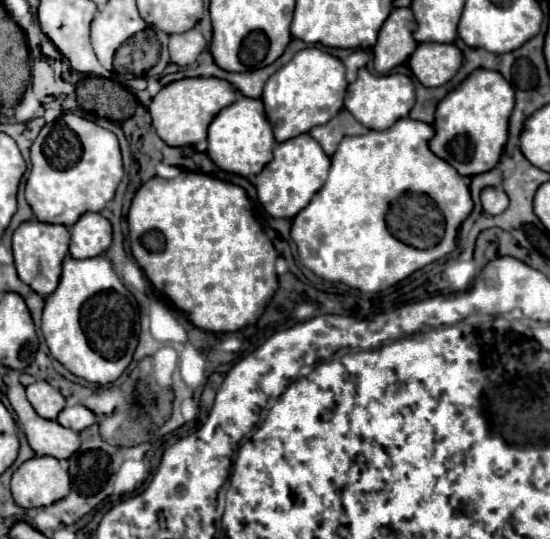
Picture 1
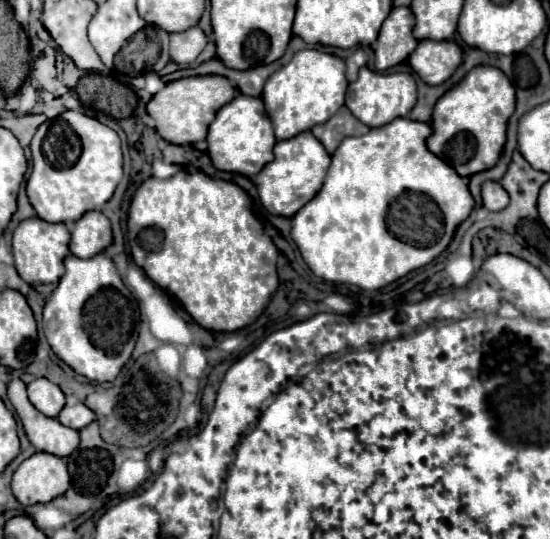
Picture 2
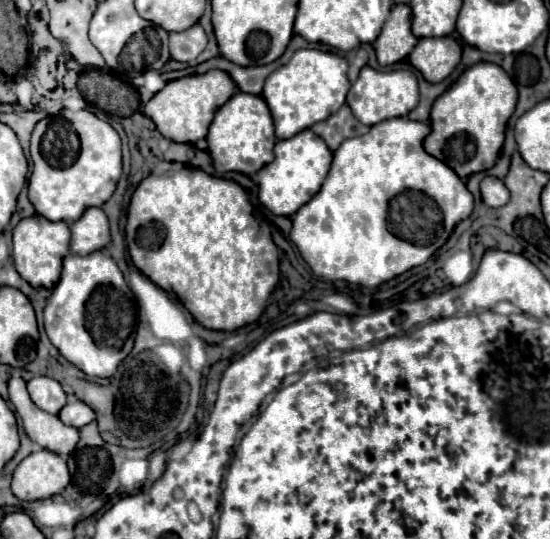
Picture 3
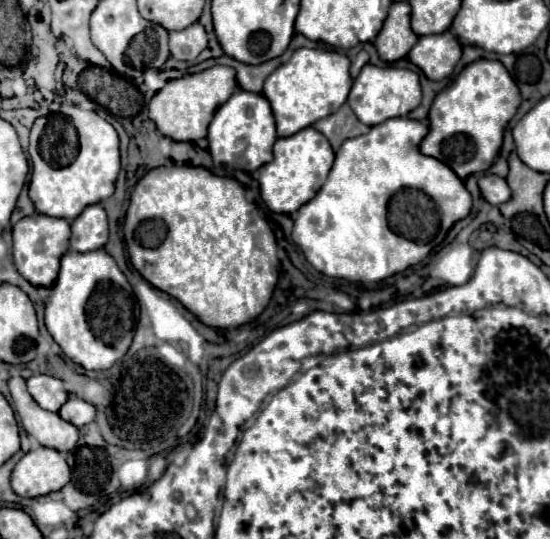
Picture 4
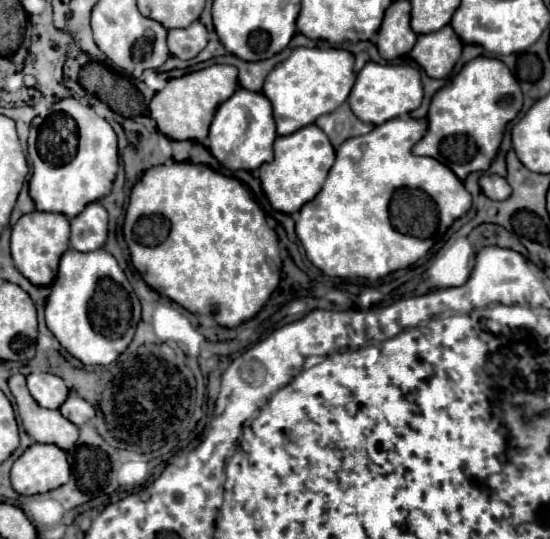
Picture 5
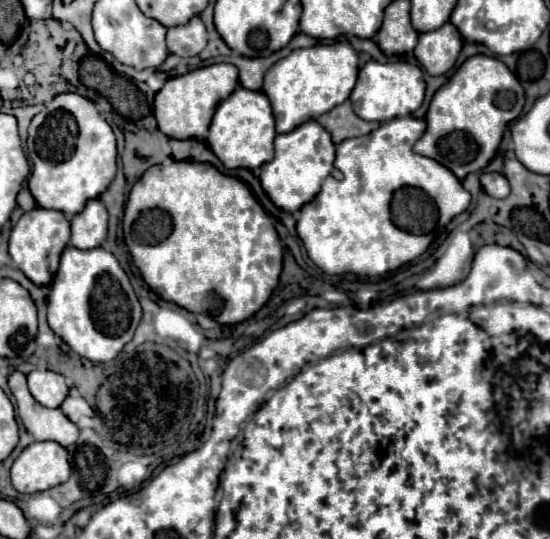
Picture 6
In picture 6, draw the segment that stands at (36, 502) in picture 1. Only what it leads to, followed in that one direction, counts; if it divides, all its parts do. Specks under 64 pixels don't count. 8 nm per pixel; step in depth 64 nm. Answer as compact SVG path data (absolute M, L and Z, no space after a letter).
M32 442L12 464L12 486L18 492L40 492L68 480L68 452L58 442Z

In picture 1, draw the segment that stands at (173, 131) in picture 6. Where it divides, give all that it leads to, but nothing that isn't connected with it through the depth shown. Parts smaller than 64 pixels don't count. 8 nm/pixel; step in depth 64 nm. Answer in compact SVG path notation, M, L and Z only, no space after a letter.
M182 78L178 82L172 82L164 86L150 102L148 112L152 116L152 124L156 128L156 134L168 144L168 146L194 146L202 140L206 140L208 124L214 120L214 116L228 104L236 100L236 90L232 84L220 78Z

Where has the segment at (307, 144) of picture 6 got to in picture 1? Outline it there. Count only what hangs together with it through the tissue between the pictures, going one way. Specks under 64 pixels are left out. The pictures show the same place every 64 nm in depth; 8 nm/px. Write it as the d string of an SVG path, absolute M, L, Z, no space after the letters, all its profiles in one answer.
M300 134L292 140L280 142L274 148L274 158L256 176L254 186L258 190L258 200L264 210L274 218L294 218L322 188L330 168L330 158L324 154L320 144L312 140L310 134Z

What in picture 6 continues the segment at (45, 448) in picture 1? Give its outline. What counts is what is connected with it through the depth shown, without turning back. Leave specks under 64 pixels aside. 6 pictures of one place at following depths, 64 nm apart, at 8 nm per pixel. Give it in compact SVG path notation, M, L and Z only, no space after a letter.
M14 370L8 378L8 386L16 398L20 420L36 440L54 440L64 448L78 440L78 426L70 422L64 412L60 412L60 408L44 408L34 400L26 384L26 374Z

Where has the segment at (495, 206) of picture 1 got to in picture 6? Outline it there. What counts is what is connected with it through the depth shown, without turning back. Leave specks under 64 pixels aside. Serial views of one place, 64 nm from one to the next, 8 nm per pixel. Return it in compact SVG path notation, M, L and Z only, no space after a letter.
M482 172L480 182L482 182L482 188L486 190L486 194L490 194L494 198L504 198L510 192L508 180L498 172Z

